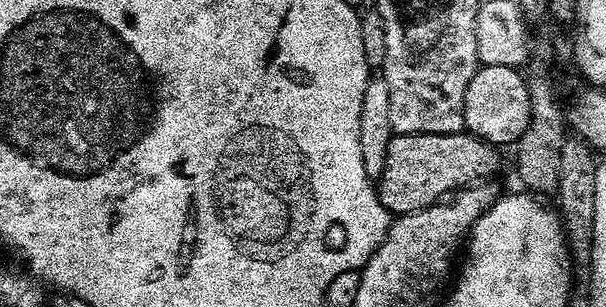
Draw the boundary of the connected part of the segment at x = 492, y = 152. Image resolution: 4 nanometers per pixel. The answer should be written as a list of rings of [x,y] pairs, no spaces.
[[[463,130],[452,134],[397,134],[391,135],[388,142],[386,157],[382,163],[382,174],[376,180],[376,195],[391,214],[415,212],[426,208],[429,204],[436,204],[439,200],[449,197],[460,188],[479,183],[489,172],[498,168],[499,149],[493,144],[479,140]]]

